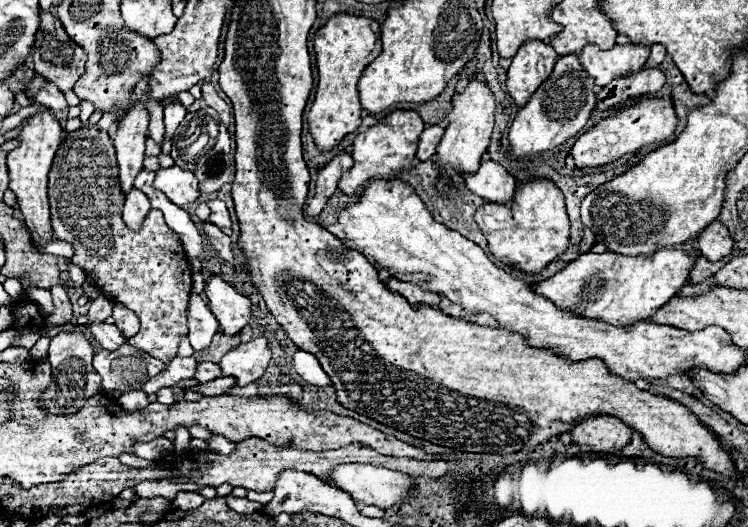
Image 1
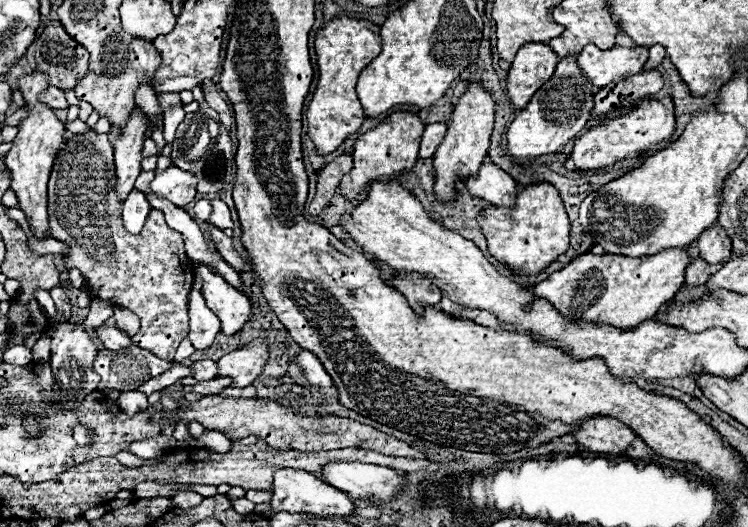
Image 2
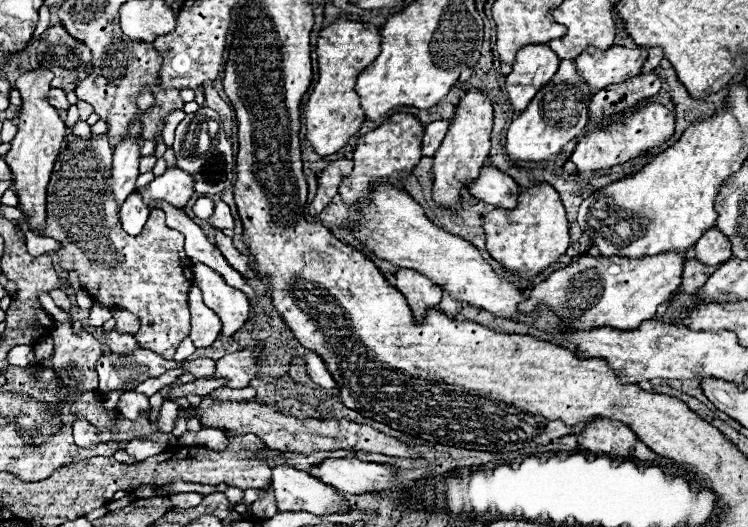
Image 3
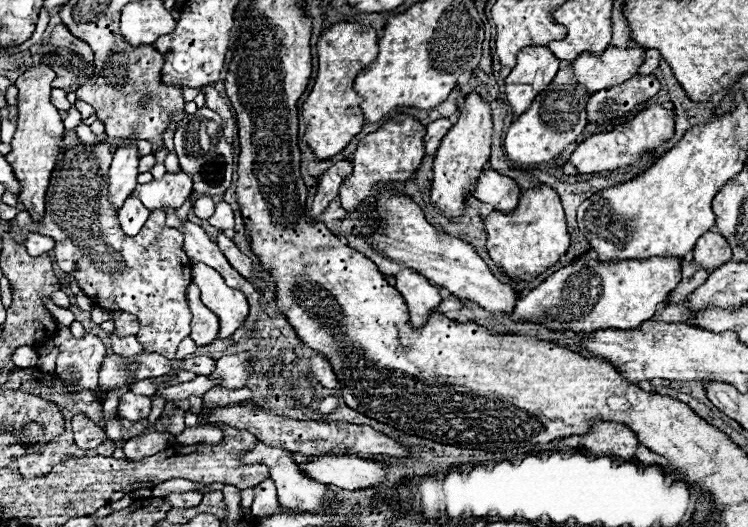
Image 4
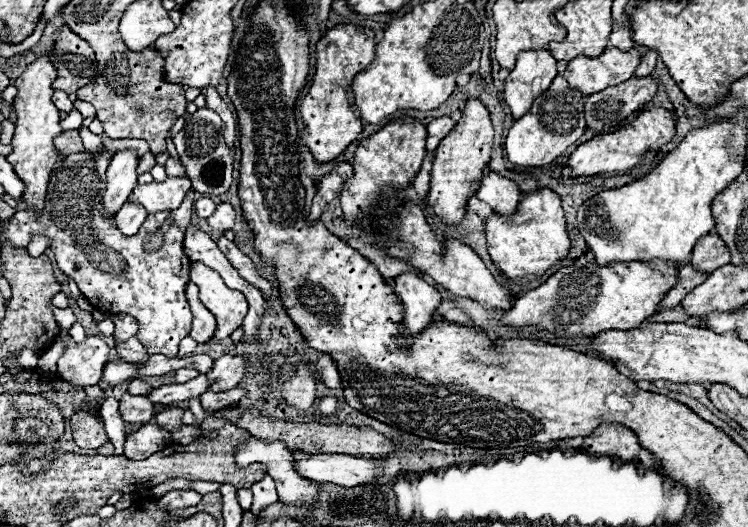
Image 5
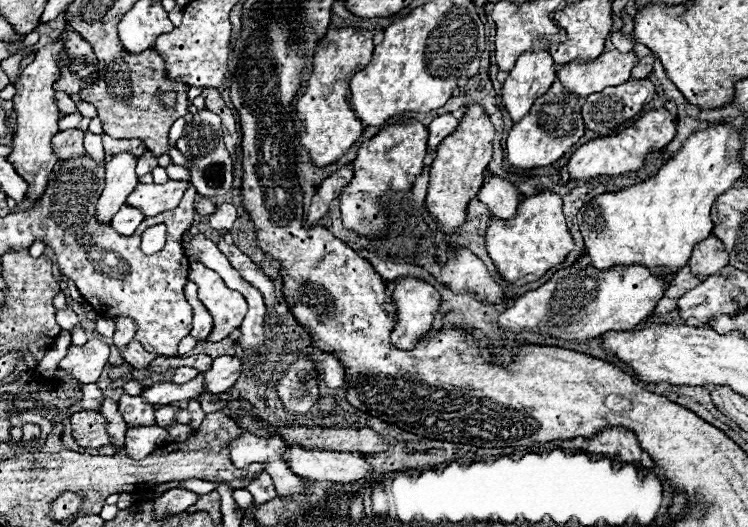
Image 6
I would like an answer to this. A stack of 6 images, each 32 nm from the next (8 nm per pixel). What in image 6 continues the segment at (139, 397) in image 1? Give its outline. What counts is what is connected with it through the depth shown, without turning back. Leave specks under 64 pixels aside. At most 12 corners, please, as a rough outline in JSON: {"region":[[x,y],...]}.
{"region":[[122,394],[118,412],[132,426],[154,424],[154,408],[142,396]]}

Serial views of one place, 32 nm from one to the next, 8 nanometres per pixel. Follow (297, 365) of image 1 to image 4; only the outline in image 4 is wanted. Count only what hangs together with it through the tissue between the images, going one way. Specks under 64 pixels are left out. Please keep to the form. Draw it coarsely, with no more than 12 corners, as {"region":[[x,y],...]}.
{"region":[[310,356],[310,374],[324,388],[338,388],[324,356]]}

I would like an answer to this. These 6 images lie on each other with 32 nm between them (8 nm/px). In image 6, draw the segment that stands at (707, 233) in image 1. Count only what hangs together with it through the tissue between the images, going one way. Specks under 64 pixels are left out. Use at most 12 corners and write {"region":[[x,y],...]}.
{"region":[[712,234],[696,244],[688,262],[706,278],[728,266],[724,244]]}

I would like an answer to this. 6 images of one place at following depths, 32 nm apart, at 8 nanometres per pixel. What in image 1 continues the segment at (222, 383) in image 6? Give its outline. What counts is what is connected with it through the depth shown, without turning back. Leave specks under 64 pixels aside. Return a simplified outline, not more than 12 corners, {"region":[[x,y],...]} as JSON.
{"region":[[254,338],[226,352],[224,376],[238,386],[266,372],[272,352],[268,340]]}

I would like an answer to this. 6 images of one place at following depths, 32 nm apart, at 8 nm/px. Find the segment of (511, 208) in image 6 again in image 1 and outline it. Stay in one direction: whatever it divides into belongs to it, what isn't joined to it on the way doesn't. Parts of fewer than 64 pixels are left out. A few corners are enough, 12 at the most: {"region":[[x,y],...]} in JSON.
{"region":[[482,160],[478,172],[462,174],[480,198],[508,204],[516,178],[502,164]]}

